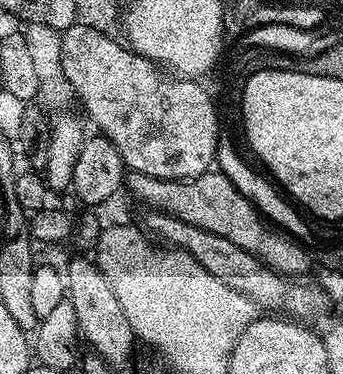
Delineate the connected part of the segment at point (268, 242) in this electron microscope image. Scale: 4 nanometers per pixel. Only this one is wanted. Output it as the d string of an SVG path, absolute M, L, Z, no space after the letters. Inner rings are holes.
M210 171L182 181L168 181L155 175L130 172L127 177L127 189L133 192L135 200L149 205L145 207L150 210L166 213L175 219L183 219L185 223L191 223L211 235L223 235L223 239L231 239L235 247L243 247L264 265L282 273L284 277L297 279L305 275L309 269L306 246L284 232L270 227L256 206L237 191L220 171Z

